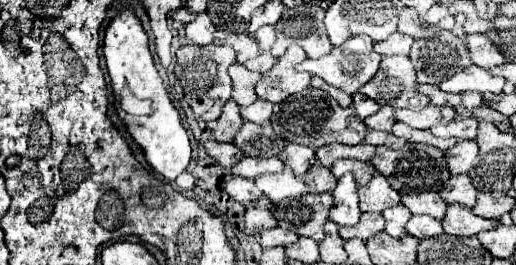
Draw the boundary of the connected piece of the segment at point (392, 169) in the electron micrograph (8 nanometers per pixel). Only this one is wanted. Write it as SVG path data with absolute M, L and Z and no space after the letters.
M405 144L401 150L391 150L387 146L377 146L375 156L371 158L371 164L377 168L377 172L387 176L389 184L401 194L441 190L445 180L451 178L449 168L445 168L443 152L429 146L429 144Z

